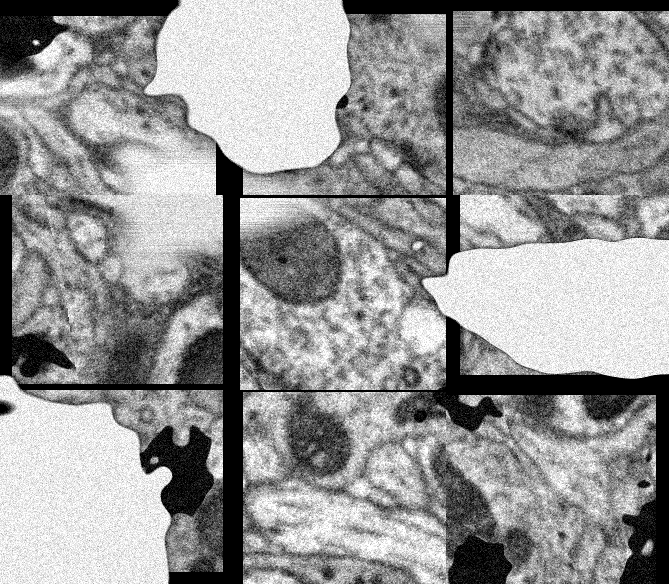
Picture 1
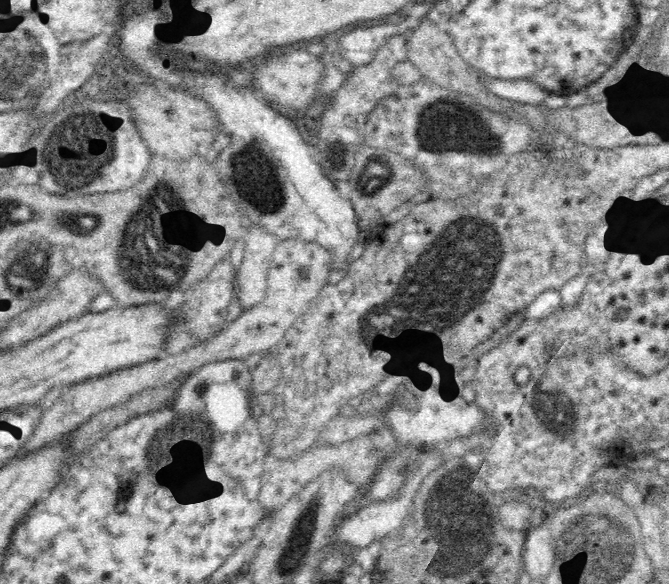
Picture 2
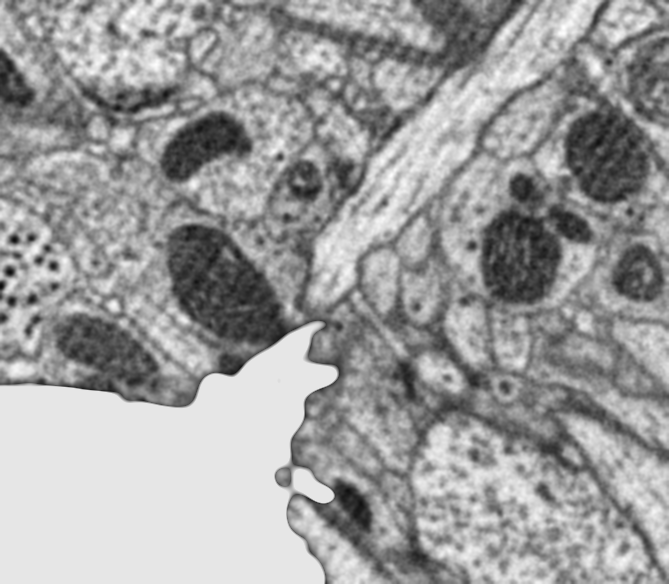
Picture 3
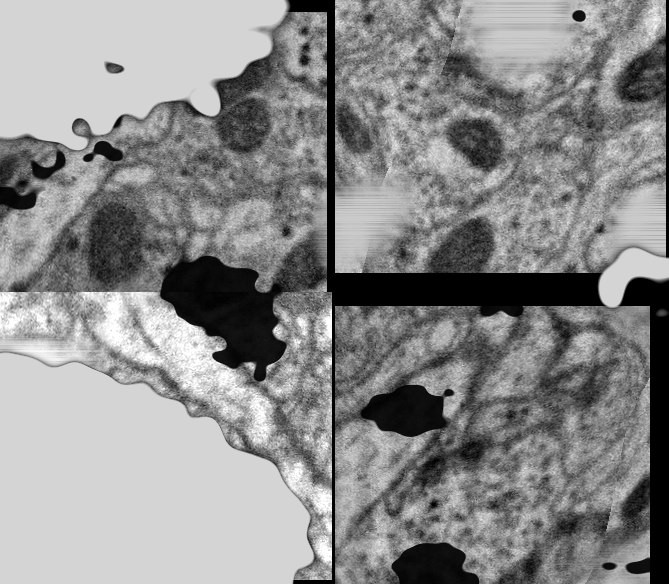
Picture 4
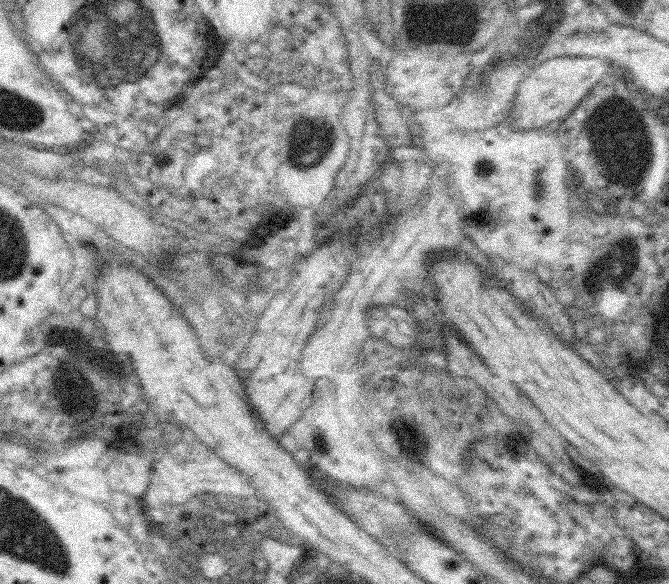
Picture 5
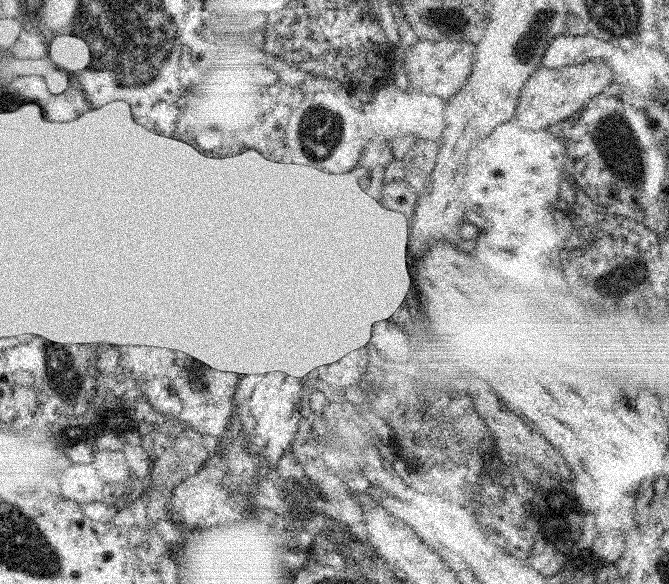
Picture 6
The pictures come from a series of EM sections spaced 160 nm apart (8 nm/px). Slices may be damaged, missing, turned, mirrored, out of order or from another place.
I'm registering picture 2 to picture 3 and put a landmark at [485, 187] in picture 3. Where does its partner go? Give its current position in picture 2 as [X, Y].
[191, 175]

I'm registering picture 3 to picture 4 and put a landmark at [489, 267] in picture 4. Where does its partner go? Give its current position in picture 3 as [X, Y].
[173, 271]

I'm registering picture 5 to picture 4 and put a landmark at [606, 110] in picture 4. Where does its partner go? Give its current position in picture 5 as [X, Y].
[49, 133]

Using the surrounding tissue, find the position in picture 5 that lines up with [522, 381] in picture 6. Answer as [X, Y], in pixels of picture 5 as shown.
[512, 364]

